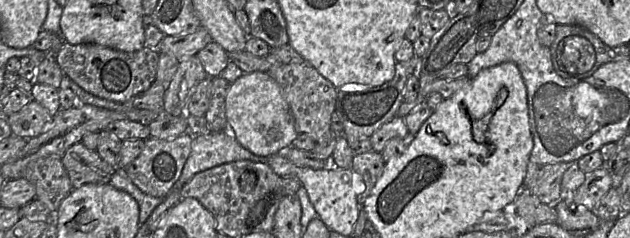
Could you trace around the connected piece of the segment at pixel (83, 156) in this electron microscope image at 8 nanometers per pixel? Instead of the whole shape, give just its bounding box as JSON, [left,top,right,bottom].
[61,143,120,189]

